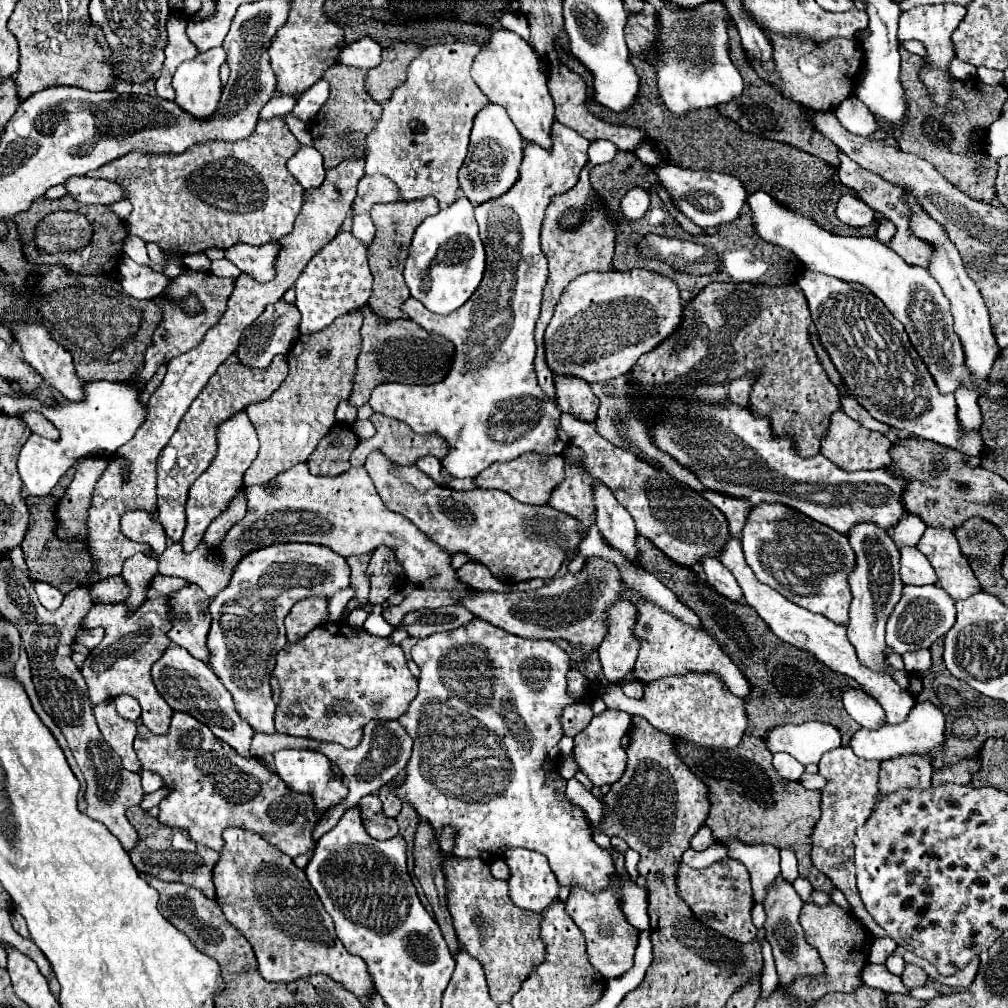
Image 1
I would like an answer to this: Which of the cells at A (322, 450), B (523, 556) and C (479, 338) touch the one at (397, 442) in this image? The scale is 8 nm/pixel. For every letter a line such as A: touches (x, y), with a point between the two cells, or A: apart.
A: touches (351, 453)
B: touches (386, 459)
C: touches (416, 431)

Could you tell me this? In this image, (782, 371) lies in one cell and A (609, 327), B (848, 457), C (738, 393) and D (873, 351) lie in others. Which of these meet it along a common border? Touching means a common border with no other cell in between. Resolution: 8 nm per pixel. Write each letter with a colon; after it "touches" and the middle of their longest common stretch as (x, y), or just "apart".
A: touches (663, 340)
B: touches (828, 429)
C: touches (751, 390)
D: touches (807, 302)

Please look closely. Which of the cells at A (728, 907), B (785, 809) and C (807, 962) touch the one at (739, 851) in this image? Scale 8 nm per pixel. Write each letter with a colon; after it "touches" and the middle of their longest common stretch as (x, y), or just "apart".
A: touches (747, 873)
B: touches (750, 843)
C: touches (766, 888)

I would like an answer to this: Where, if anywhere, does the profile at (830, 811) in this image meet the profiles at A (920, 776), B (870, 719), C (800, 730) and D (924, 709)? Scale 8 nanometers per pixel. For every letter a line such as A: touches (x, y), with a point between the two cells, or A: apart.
A: touches (878, 780)
B: apart
C: touches (826, 753)
D: touches (863, 757)

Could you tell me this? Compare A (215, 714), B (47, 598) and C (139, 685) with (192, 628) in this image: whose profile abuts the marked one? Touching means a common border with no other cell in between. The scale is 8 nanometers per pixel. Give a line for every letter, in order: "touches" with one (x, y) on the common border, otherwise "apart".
A: touches (190, 653)
B: apart
C: touches (171, 620)

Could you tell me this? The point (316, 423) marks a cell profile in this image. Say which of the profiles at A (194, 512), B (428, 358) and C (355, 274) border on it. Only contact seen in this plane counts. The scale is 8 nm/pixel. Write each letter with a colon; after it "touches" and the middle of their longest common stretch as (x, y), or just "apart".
A: touches (258, 446)
B: touches (359, 352)
C: touches (329, 324)

